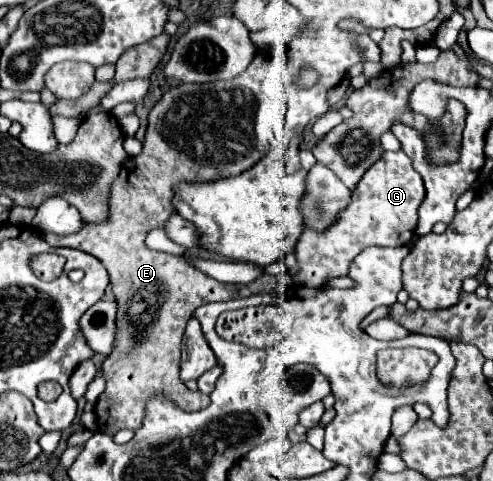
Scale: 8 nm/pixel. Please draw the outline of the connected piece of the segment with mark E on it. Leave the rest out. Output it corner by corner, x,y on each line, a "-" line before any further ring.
254,57
247,70
233,80
179,84
165,92
149,112
143,150
133,158
133,168
123,168
111,184
107,220
95,224
85,222
79,232
67,236
41,232
49,246
67,246
95,256
107,268
117,300
115,344
101,364
107,388
95,404
97,432
113,436
121,428
139,428
147,414
145,404
155,394
165,394
185,412
197,412
209,406
209,396
191,392
179,380
181,336
195,308
239,298
245,288
217,282
173,254
153,252
143,240
147,230
163,226
163,220
173,214
171,190
175,182
209,182
241,174
255,166
283,138
303,136
305,126
301,128
299,116
289,114
299,104
289,102
285,95
283,106
281,90
277,100
267,94
257,96
257,70
259,58

